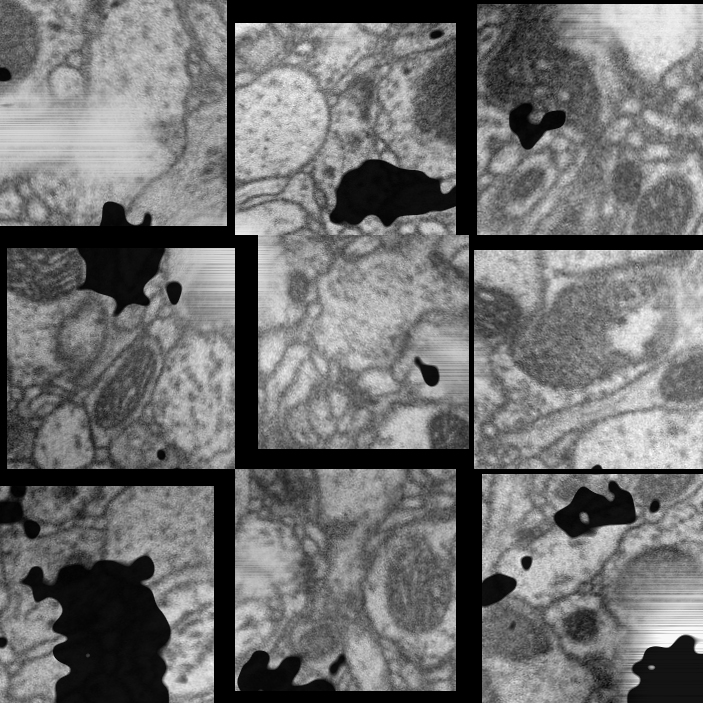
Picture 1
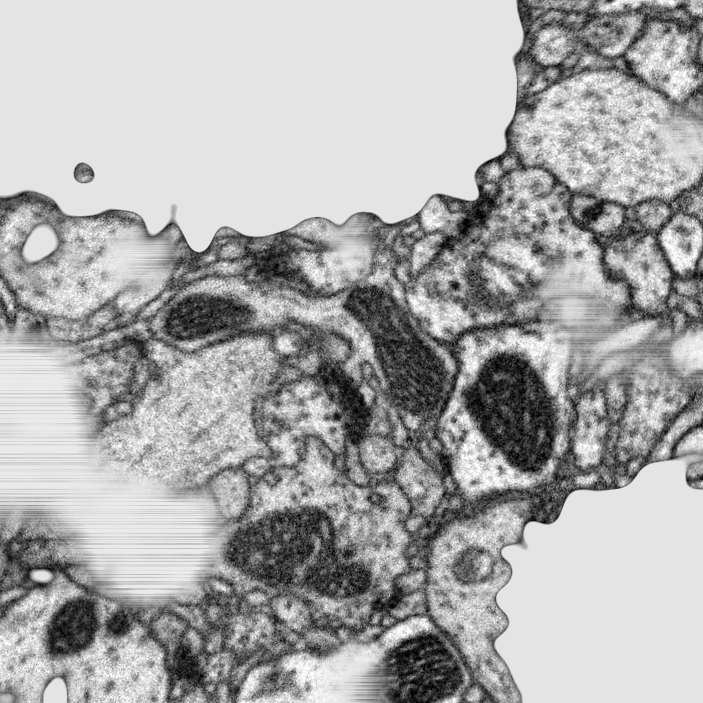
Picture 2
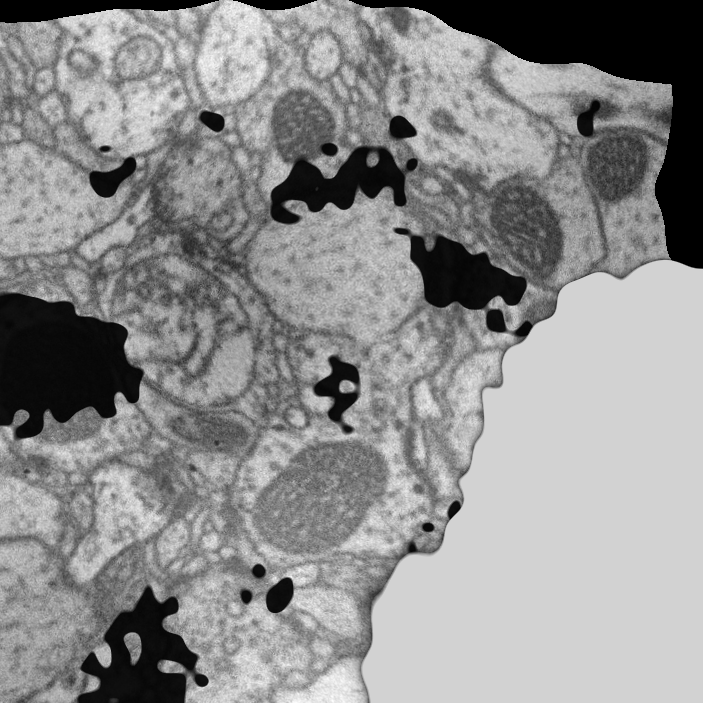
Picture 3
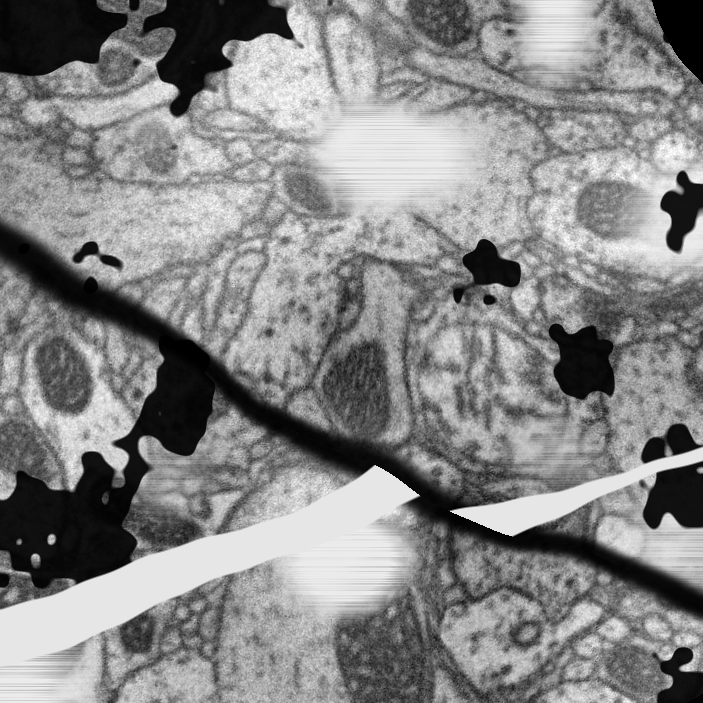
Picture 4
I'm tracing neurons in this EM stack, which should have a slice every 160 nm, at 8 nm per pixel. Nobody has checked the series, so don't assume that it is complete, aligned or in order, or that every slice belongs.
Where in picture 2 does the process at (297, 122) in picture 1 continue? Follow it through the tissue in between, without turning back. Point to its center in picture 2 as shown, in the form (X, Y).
(615, 139)

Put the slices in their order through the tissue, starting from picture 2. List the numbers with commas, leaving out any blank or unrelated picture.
2, 4, 3, 1

